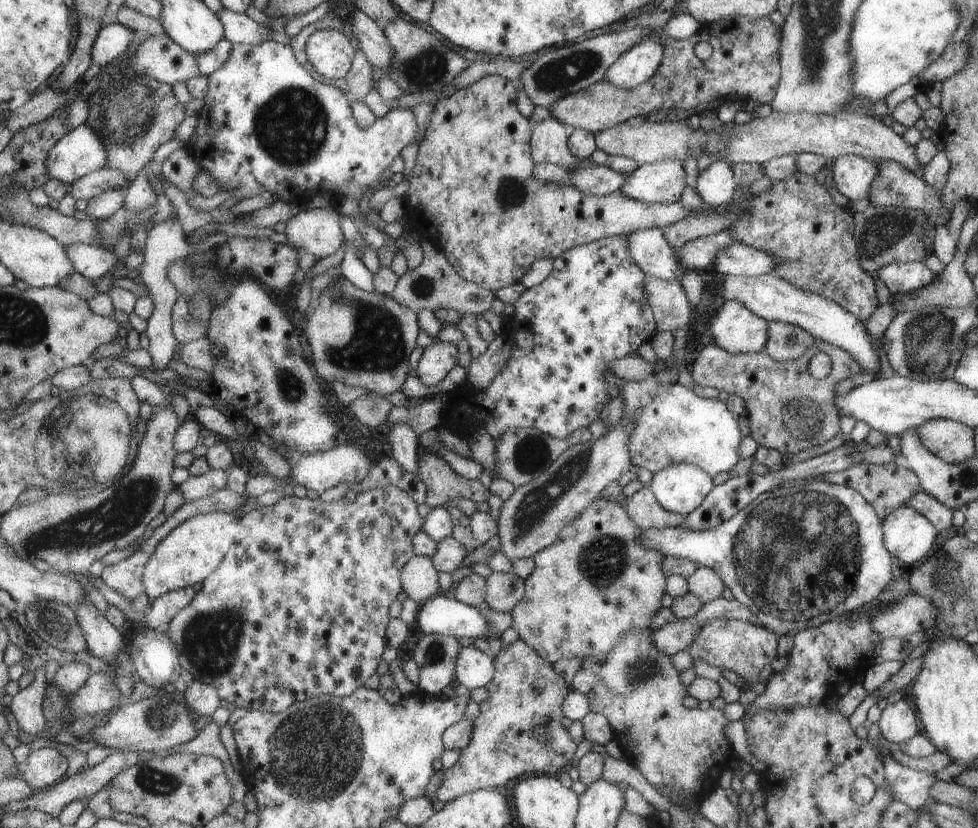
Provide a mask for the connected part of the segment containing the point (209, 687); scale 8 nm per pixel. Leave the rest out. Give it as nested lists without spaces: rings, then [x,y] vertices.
[[[188,678],[188,686],[184,696],[187,706],[203,716],[213,716],[223,702],[219,691],[212,684],[195,678]]]

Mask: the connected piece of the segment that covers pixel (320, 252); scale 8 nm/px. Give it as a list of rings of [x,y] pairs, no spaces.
[[[336,206],[306,209],[287,221],[287,240],[315,257],[325,258],[343,246],[341,215]]]

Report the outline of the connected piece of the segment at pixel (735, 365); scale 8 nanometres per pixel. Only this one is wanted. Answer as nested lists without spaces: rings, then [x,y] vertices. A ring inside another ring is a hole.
[[[815,339],[813,344],[805,349],[805,352],[793,360],[776,361],[764,355],[761,351],[758,353],[737,353],[728,355],[727,352],[717,348],[713,343],[708,346],[699,347],[697,353],[693,355],[690,362],[690,371],[692,381],[699,386],[711,386],[717,388],[719,392],[725,390],[728,394],[736,394],[743,399],[747,410],[746,418],[748,420],[749,433],[757,446],[774,448],[781,454],[795,454],[799,450],[805,450],[810,446],[823,444],[835,434],[839,433],[838,408],[833,404],[833,384],[855,376],[861,373],[862,368],[859,363],[847,354],[846,350],[832,345],[828,342]],[[824,352],[831,359],[831,370],[827,376],[815,380],[807,372],[807,363],[813,354]]]

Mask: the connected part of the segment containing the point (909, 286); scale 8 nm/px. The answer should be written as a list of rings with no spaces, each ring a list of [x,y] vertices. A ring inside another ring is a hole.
[[[924,260],[884,265],[877,271],[877,274],[878,279],[891,296],[914,292],[931,283],[935,278],[925,266]]]

